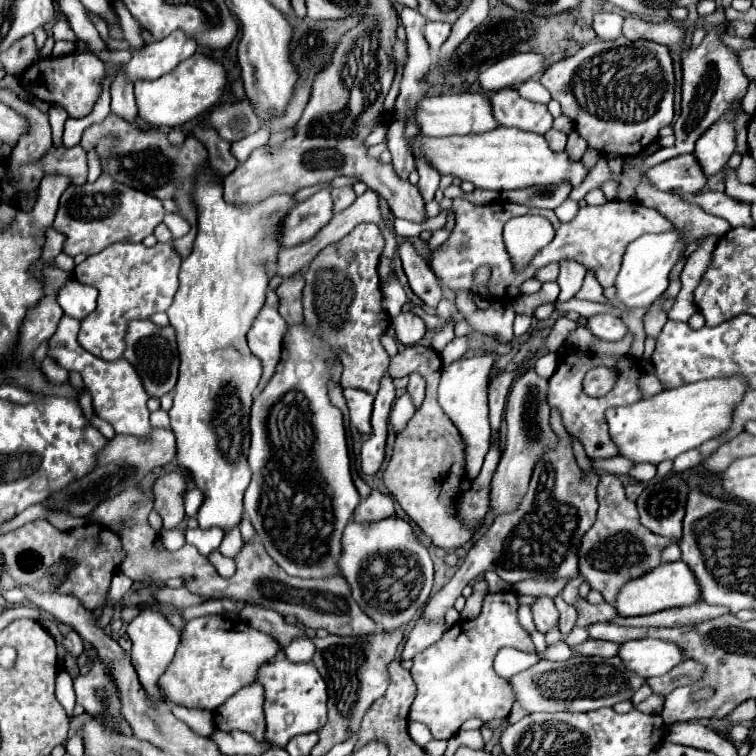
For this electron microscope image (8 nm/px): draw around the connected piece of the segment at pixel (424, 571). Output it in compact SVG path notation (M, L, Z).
M396 515L370 523L348 521L338 565L358 607L384 629L406 625L426 605L432 591L434 565L430 553L420 545L412 527Z

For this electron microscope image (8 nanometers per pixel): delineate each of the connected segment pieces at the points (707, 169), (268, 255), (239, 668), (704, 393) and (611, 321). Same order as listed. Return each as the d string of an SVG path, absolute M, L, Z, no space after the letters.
M730 115L720 119L720 123L712 125L698 141L694 149L694 157L702 167L704 175L712 177L726 167L726 161L734 153L734 127L730 123Z
M204 167L196 175L194 183L194 203L198 209L198 235L194 247L180 267L180 289L174 297L174 303L168 307L166 315L170 327L176 333L178 355L180 355L180 373L174 387L174 405L168 411L170 427L178 443L178 463L192 475L198 489L204 493L204 503L196 515L200 529L236 527L242 519L244 507L242 497L250 483L250 467L246 453L250 447L250 409L252 409L252 391L258 385L262 375L260 361L252 355L246 345L246 333L252 327L256 315L264 307L264 295L268 289L268 271L266 265L278 259L282 249L280 231L282 221L288 211L296 205L294 195L274 193L256 205L232 205L222 197L222 183Z
M202 615L186 623L172 663L160 677L160 693L170 705L184 705L214 711L236 689L256 681L260 665L278 653L278 643L268 633L252 629L246 621L224 619L222 615Z
M742 377L706 379L662 391L654 397L640 399L628 407L612 407L606 411L608 431L618 447L618 455L630 459L634 465L674 459L684 451L700 447L704 441L722 435L730 427L732 411L744 395L746 381Z
M594 315L588 319L588 329L604 341L622 341L628 335L628 327L622 319L612 315Z

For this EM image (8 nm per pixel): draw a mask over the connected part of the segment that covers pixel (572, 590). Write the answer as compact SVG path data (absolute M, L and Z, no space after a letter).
M577 577L566 585L561 593L562 598L566 603L569 603L572 606L575 605L576 598L579 595L578 588L582 583L582 579L580 579L580 577Z

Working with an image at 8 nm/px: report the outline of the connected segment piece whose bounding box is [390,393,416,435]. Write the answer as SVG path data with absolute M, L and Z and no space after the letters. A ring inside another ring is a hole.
M406 393L394 403L392 415L390 415L390 425L392 425L392 429L394 429L396 435L406 427L408 419L414 415L414 411L416 409L414 409L414 405L412 405L412 401L410 401L410 397Z

